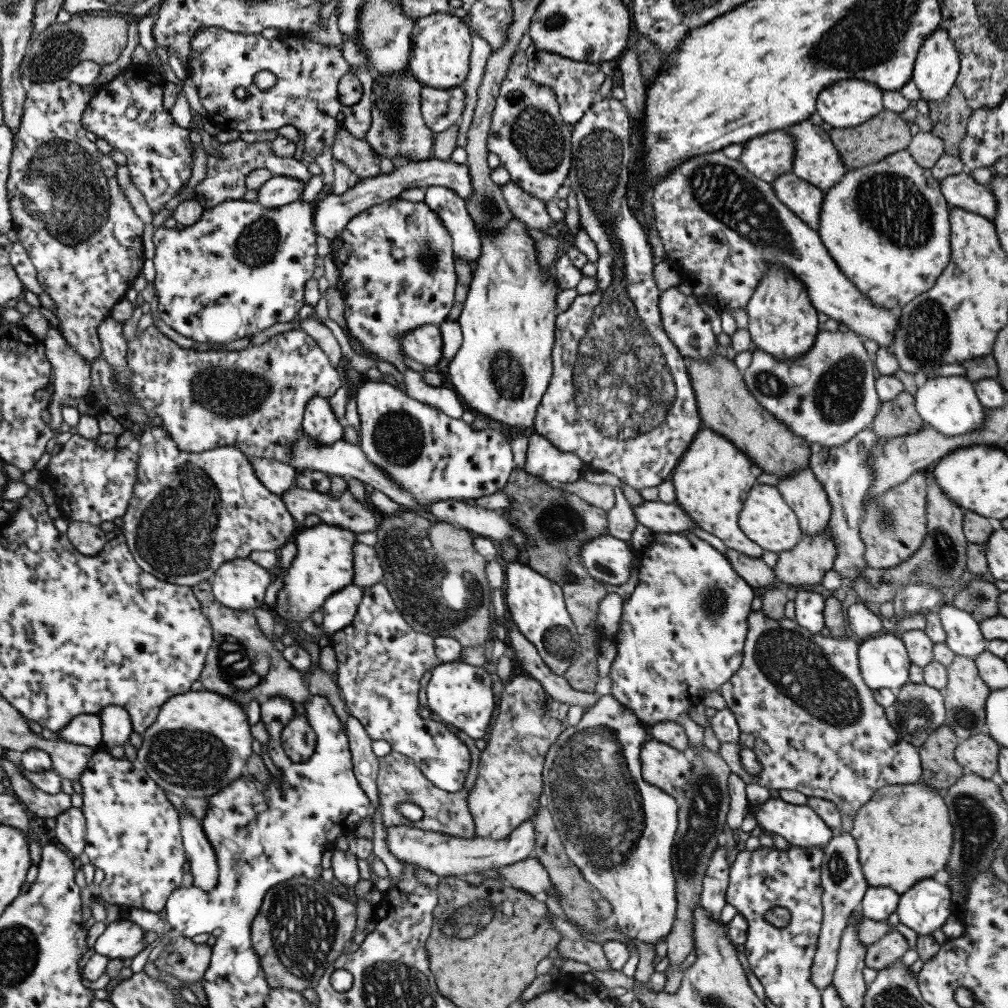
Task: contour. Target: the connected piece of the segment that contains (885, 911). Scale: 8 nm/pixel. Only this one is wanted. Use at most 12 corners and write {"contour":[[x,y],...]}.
{"contour":[[867,887],[859,912],[886,920],[899,894],[887,887]]}

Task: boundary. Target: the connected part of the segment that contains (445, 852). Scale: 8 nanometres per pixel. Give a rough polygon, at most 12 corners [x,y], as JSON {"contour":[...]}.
{"contour":[[525,820],[503,840],[387,826],[398,860],[438,877],[513,864],[532,855]]}

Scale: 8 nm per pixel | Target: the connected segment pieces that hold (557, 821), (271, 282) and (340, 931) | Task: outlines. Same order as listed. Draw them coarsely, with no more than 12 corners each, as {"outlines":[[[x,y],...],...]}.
{"outlines":[[[598,696],[545,753],[565,856],[621,934],[665,938],[676,800]],[[313,202],[154,230],[157,317],[195,343],[296,319]],[[320,879],[263,895],[250,942],[269,988],[313,989],[355,906]]]}

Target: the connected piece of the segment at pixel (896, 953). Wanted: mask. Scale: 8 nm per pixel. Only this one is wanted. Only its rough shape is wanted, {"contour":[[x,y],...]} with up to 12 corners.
{"contour":[[893,929],[867,947],[864,965],[898,964],[906,938]]}

